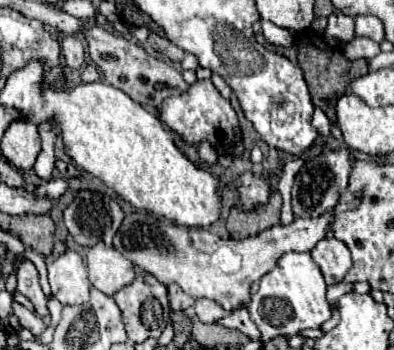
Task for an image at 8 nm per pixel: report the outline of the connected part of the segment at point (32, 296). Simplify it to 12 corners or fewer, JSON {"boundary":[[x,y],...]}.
{"boundary":[[29,260],[17,270],[17,290],[31,300],[37,316],[49,314],[39,274]]}

